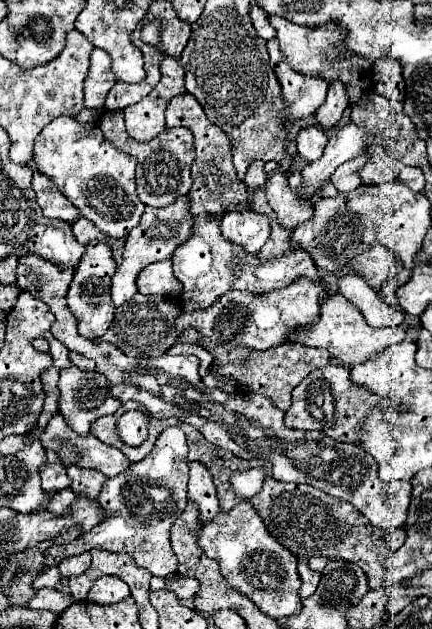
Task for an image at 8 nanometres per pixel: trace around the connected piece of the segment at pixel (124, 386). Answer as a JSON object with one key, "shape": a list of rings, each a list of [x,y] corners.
{"shape":[[[31,254],[19,258],[17,286],[29,290],[31,296],[43,300],[55,314],[51,334],[69,350],[91,358],[97,364],[97,372],[105,374],[111,386],[113,398],[127,402],[141,402],[155,418],[177,416],[181,422],[195,426],[211,444],[233,452],[245,460],[267,460],[271,464],[271,476],[281,482],[311,484],[331,496],[337,496],[353,504],[365,514],[373,526],[383,530],[403,528],[409,508],[409,496],[413,486],[403,482],[391,486],[377,476],[377,464],[369,452],[359,446],[331,440],[323,432],[293,430],[283,424],[283,412],[277,410],[261,394],[227,394],[219,388],[207,388],[199,378],[197,356],[159,356],[159,358],[129,358],[109,342],[89,342],[77,332],[77,320],[67,308],[67,286],[73,278],[73,268],[59,268],[57,264]]]}

